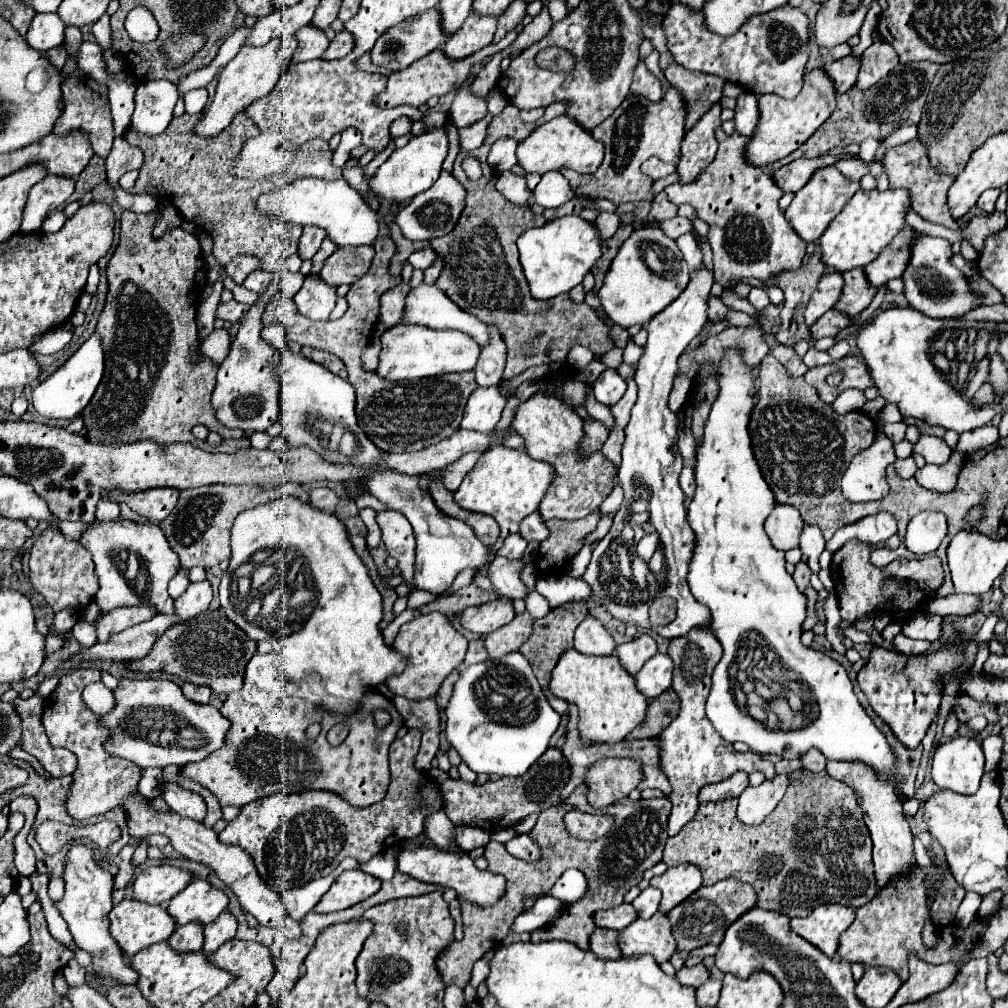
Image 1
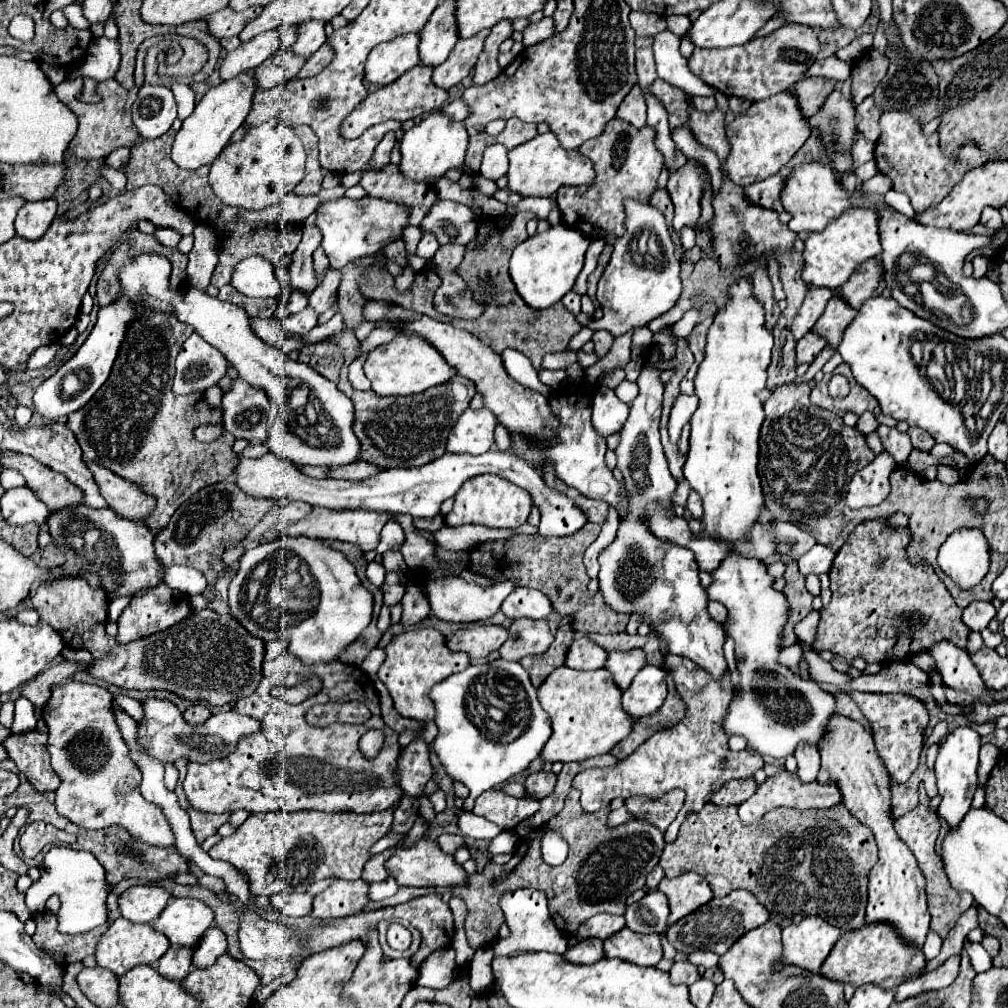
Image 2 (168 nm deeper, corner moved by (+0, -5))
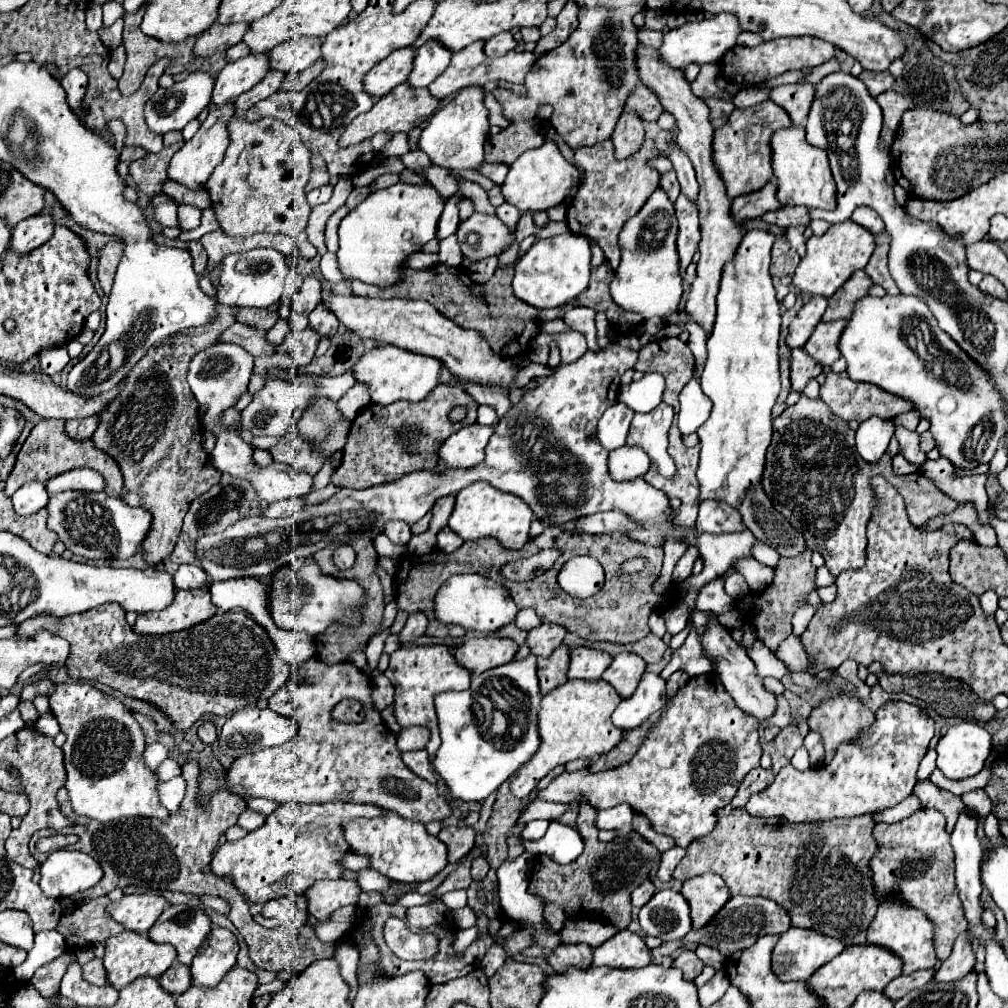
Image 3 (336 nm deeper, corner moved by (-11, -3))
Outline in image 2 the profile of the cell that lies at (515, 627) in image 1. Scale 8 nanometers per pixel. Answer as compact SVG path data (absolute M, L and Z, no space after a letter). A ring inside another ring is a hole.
M517 619L509 627L509 639L501 645L499 653L507 661L521 661L525 655L541 655L553 643L553 633L545 619L529 621Z

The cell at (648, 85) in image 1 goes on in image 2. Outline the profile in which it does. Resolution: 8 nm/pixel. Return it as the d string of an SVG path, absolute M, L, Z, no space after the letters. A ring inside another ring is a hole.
M635 85L631 89L631 93L623 99L621 107L617 109L617 119L633 125L635 129L645 127L645 117L647 117L647 105L645 105L645 97L639 85Z

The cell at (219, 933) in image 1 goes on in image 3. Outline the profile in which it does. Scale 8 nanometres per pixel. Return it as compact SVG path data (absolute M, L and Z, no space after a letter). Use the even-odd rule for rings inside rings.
M212 927L206 941L202 943L198 955L194 957L192 983L200 987L214 987L234 965L238 955L236 937L222 927Z

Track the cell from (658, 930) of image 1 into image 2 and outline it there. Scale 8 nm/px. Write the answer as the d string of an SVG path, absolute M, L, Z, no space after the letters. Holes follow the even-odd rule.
M623 927L603 941L607 959L621 959L635 965L657 965L663 957L659 935L641 935Z

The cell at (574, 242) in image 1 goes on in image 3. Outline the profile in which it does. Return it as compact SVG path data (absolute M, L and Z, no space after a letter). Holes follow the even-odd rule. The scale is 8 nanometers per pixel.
M562 233L548 239L538 239L528 253L524 253L516 265L516 273L512 279L514 295L528 305L534 305L538 309L550 309L566 305L570 299L578 297L590 277L590 239L574 233Z

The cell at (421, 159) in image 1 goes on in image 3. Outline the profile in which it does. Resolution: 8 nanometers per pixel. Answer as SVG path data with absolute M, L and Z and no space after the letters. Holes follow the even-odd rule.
M466 87L462 89L450 103L446 103L440 111L432 115L428 125L424 127L418 149L424 151L434 165L456 169L456 171L478 171L484 163L484 141L488 137L488 111L482 103L484 89L482 87Z

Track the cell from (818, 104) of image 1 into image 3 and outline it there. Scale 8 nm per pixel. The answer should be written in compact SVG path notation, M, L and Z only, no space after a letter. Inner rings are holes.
M764 101L754 107L734 109L728 123L714 133L714 163L726 183L726 193L730 199L738 195L758 191L772 181L772 147L770 139L778 129L792 125L790 115L776 103Z

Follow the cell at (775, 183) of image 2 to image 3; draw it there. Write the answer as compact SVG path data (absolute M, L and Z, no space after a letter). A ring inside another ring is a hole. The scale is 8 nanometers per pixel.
M768 183L754 193L746 193L746 195L736 197L732 201L732 215L736 221L744 221L744 219L762 217L766 211L774 211L780 207L782 205L776 199L776 185Z

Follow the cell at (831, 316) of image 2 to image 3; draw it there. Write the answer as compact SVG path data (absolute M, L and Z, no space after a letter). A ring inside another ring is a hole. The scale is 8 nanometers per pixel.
M840 319L834 323L820 323L816 327L816 331L812 333L812 337L808 339L808 343L804 345L804 349L822 365L832 365L834 361L840 359L840 349L836 347L836 343L840 341L840 335L846 327L848 319Z

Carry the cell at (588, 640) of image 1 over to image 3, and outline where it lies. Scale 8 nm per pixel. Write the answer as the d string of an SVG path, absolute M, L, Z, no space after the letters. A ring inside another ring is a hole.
M576 647L570 653L570 669L568 677L572 679L600 679L602 673L608 669L612 657L606 651L590 649L590 647Z

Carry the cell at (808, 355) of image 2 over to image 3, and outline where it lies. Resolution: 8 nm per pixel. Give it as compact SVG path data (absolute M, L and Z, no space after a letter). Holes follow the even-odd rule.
M802 347L792 349L792 357L790 357L790 381L792 381L792 389L794 391L802 391L804 385L808 383L808 379L818 377L822 373L824 367L820 367L820 363L812 363L812 359L808 359L808 355L804 355Z

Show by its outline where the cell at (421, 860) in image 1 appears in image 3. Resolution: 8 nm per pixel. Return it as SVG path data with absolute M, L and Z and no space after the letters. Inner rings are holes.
M386 813L380 819L348 821L348 825L344 825L344 837L354 853L368 855L372 867L394 881L430 881L448 865L446 845L438 837L430 835L424 823L404 819L396 813Z

